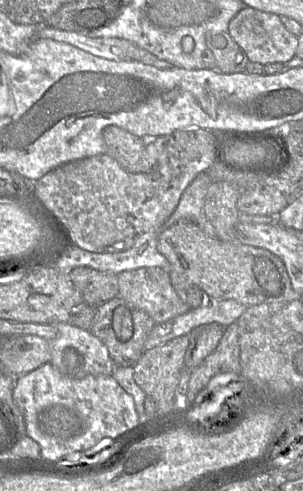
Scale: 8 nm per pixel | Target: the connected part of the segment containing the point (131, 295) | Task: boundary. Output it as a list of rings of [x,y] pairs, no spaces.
[[[143,267],[119,273],[118,297],[147,312],[155,323],[169,321],[190,310],[176,293],[169,272]]]

